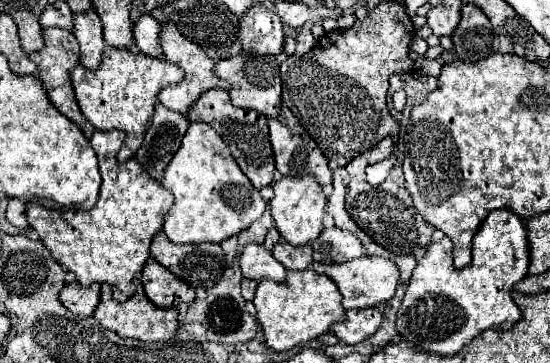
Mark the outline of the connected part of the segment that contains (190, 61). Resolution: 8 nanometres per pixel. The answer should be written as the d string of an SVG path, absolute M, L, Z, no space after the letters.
M163 25L161 27L161 37L159 37L159 43L161 43L161 49L163 49L163 55L167 61L179 65L183 71L185 71L185 77L183 81L179 81L177 85L169 85L165 89L159 91L157 99L171 111L179 111L179 113L187 113L189 105L193 105L193 101L197 101L197 97L209 89L215 89L215 87L221 87L221 89L229 89L229 83L219 79L217 75L213 75L213 65L215 61L203 53L203 49L195 43L195 41L189 41L185 35L181 37L181 33L177 33L177 29L173 29L173 25Z

